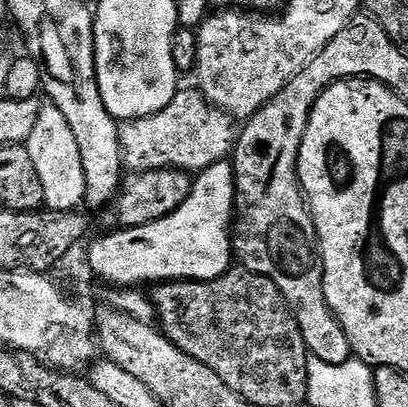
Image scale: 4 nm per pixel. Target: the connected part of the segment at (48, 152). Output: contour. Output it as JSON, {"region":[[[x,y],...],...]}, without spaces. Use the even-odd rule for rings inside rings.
{"region":[[[50,105],[40,106],[35,132],[25,144],[29,157],[33,157],[33,169],[41,181],[43,207],[49,211],[74,211],[84,206],[87,197],[85,169],[81,165],[81,149],[77,149],[77,137],[65,121],[65,113]]]}

